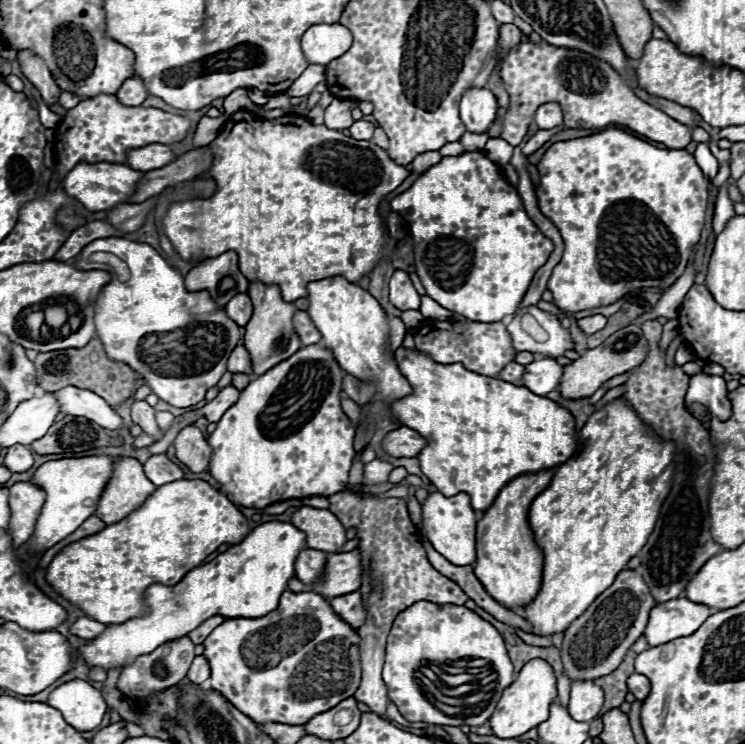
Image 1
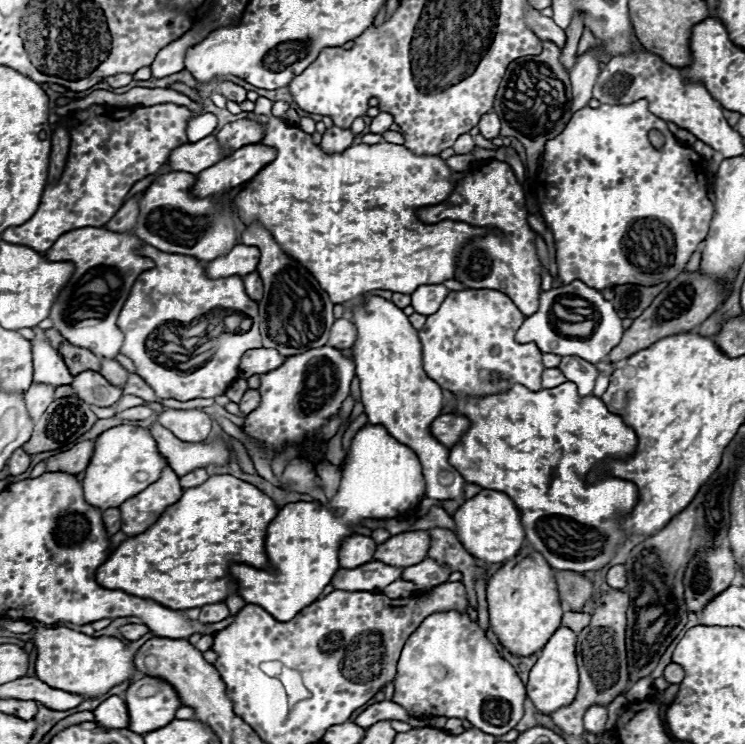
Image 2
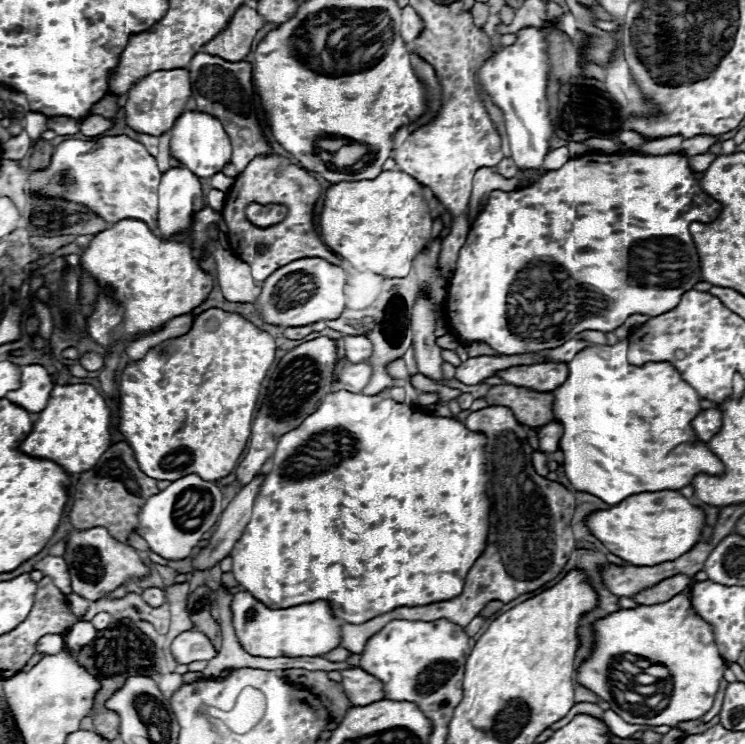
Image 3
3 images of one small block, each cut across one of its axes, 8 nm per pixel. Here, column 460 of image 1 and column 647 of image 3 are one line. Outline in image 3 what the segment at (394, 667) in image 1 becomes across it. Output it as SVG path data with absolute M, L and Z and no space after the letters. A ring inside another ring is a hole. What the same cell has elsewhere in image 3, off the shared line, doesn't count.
M684 594L674 596L668 602L654 604L654 606L638 606L632 610L612 612L610 616L598 620L594 624L596 630L596 646L592 658L588 658L578 670L578 682L598 694L602 700L610 702L612 710L618 712L630 724L646 724L646 726L678 726L686 720L702 718L714 704L714 696L718 692L724 662L720 658L714 634L710 626L694 612L692 604L686 600ZM622 654L636 654L652 664L664 664L672 676L672 696L670 704L654 718L634 716L628 710L622 710L616 700L612 698L610 684L608 684L608 664L614 656Z

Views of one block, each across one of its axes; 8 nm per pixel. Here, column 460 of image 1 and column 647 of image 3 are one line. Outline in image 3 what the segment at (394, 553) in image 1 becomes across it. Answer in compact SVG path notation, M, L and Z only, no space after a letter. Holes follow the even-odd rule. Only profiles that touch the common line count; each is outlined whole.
M672 576L648 590L642 590L640 594L636 594L632 600L640 602L640 604L662 604L662 602L668 602L670 598L674 598L676 594L680 594L684 588L688 588L690 582L686 576Z

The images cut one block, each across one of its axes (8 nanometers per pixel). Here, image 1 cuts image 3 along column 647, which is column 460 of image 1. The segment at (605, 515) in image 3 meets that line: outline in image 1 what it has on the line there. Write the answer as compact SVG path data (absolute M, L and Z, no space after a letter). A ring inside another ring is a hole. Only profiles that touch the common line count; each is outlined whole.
M430 492L422 502L422 534L430 540L436 552L440 552L454 566L468 566L476 560L474 534L476 534L476 514L470 506L470 496L464 492L456 496L442 496L440 492Z

